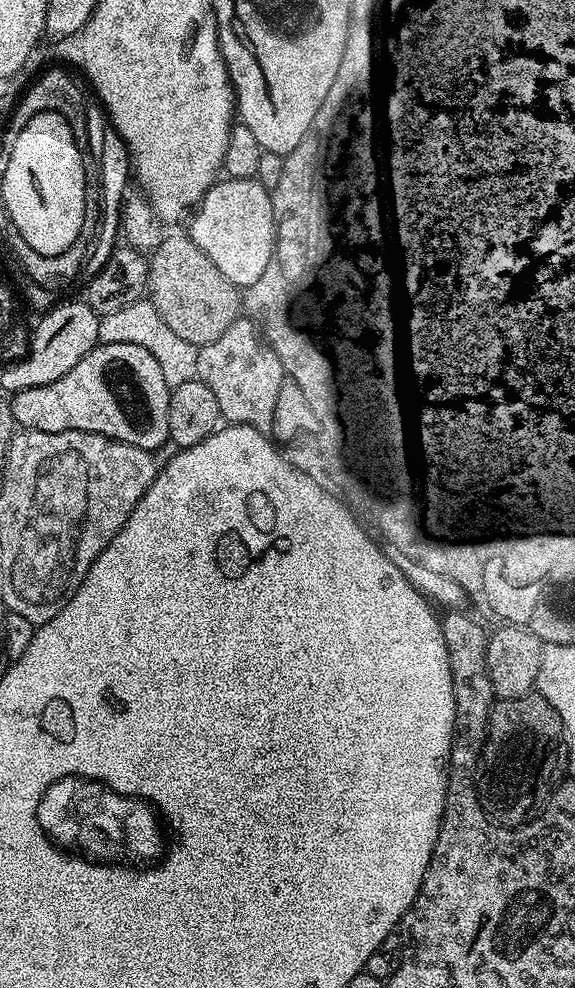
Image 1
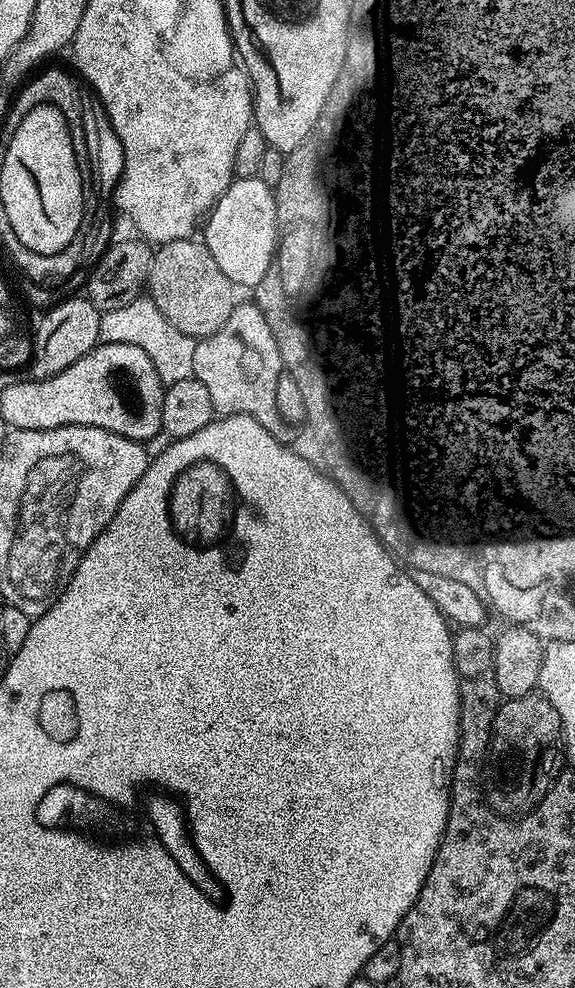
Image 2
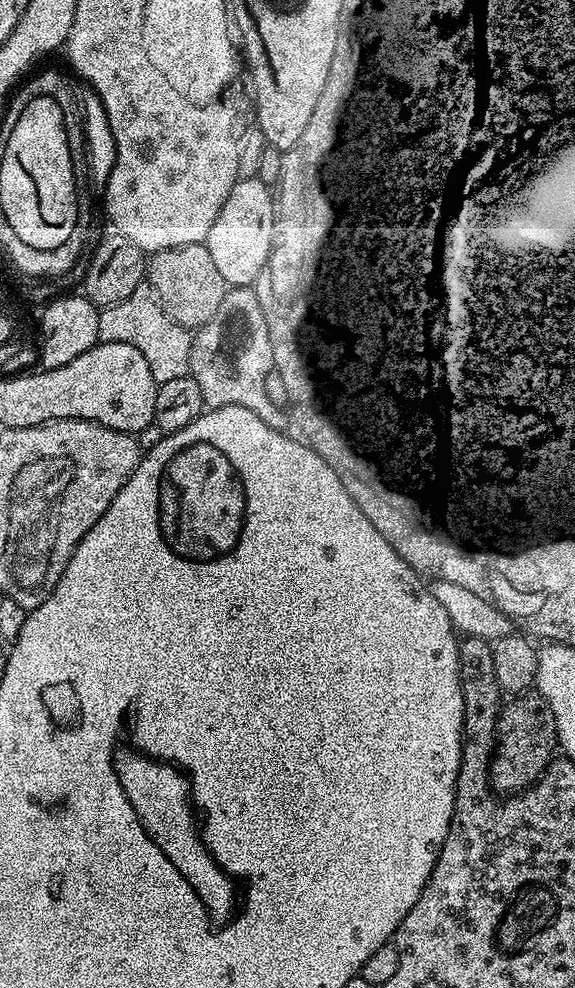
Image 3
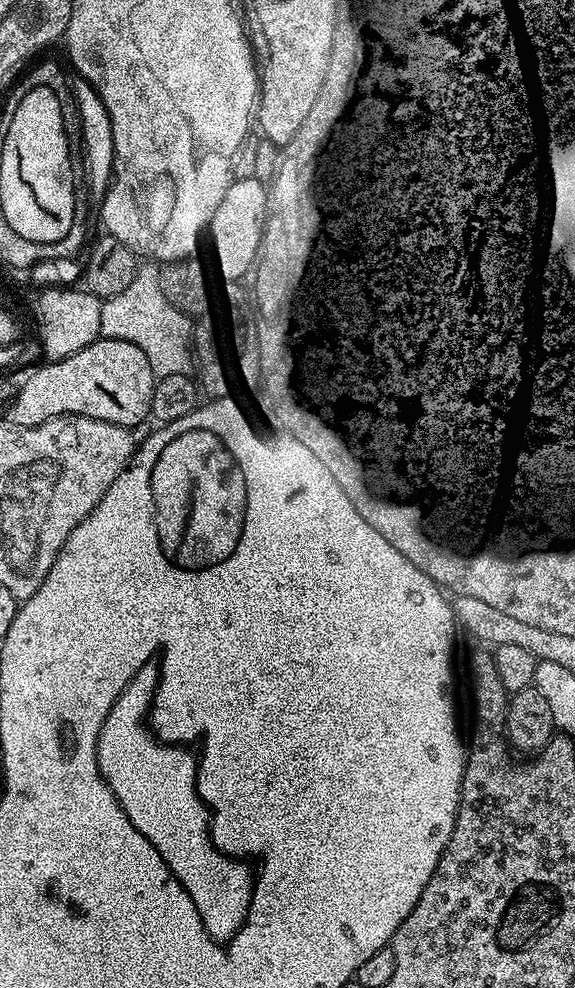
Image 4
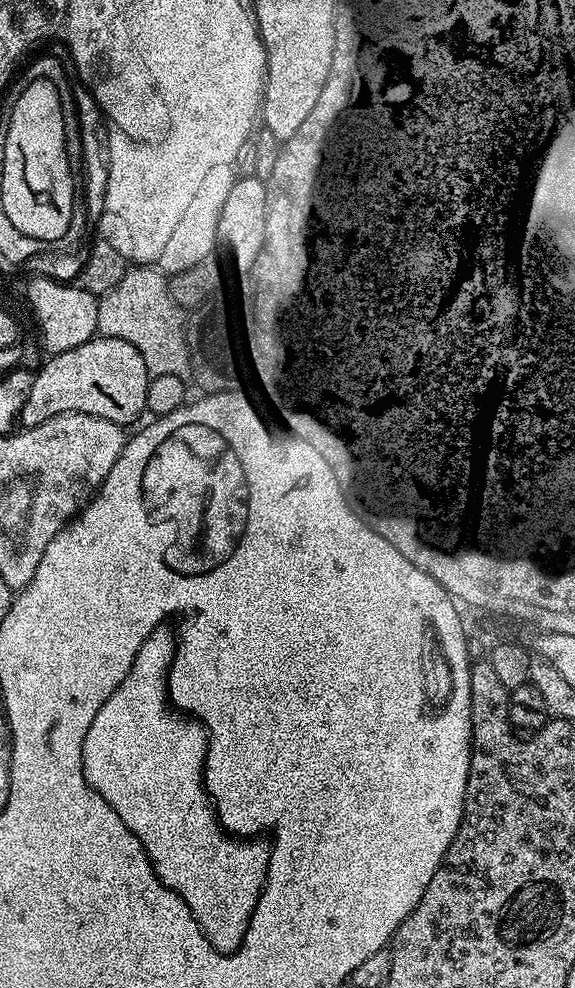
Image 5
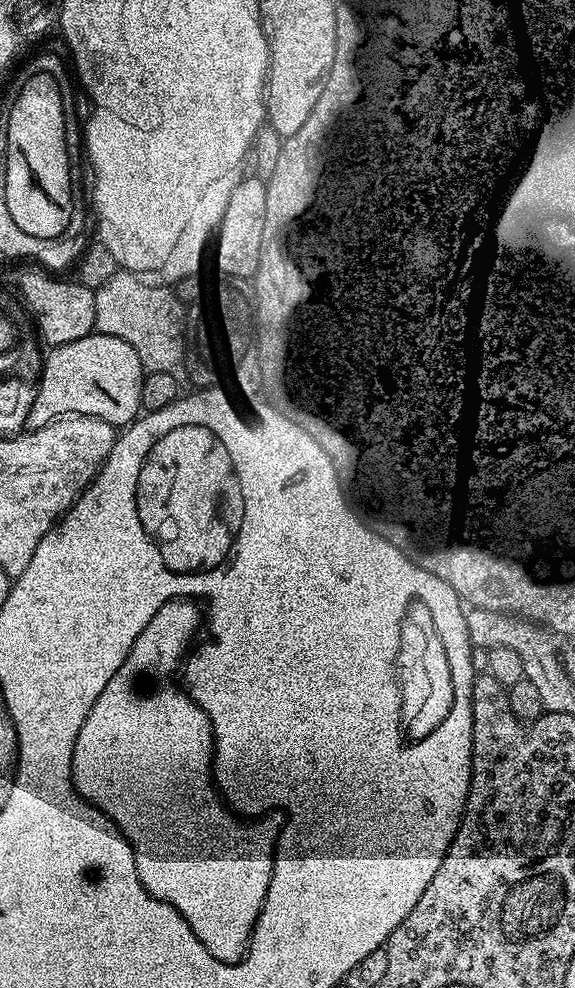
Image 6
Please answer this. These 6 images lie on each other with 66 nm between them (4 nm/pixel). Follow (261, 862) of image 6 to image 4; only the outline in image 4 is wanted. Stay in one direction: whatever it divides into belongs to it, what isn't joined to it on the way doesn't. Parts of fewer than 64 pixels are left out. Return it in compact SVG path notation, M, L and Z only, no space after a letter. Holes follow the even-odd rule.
M149 662L142 666L142 670L138 670L138 674L134 674L132 681L126 686L126 690L118 698L118 702L114 704L110 710L110 714L106 718L106 722L100 731L100 737L96 743L96 761L100 767L100 773L105 782L110 786L110 790L114 794L114 798L118 798L118 802L122 806L122 810L126 810L126 818L130 818L130 822L134 822L134 830L138 830L138 834L142 834L142 838L146 838L150 842L150 846L154 846L154 850L158 850L158 854L162 854L162 862L166 862L166 866L174 874L174 878L178 878L178 882L186 890L186 894L190 894L190 898L194 898L194 906L198 910L198 914L204 923L204 929L209 936L217 942L227 942L232 939L233 934L244 925L244 920L248 916L248 908L252 905L252 890L254 887L254 872L247 868L243 859L235 856L223 856L212 844L212 834L210 831L210 813L208 806L202 802L202 798L196 789L196 765L197 757L192 756L187 747L177 746L174 744L162 744L156 739L151 727L146 723L150 716L152 700L156 697L156 686L160 682L160 669L155 663Z

